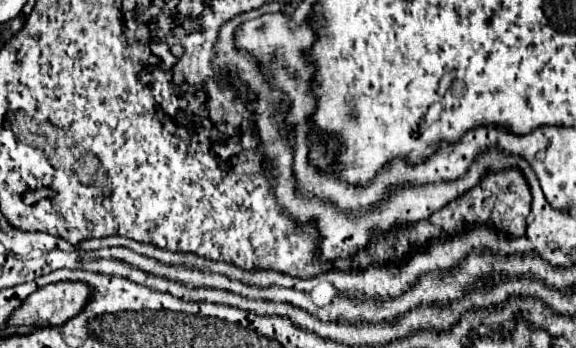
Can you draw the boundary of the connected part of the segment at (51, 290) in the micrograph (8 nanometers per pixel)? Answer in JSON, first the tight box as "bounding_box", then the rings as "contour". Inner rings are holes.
{"bounding_box":[31,282,89,324],"contour":[[[57,282],[39,288],[31,298],[31,324],[59,324],[81,312],[89,300],[89,290],[81,282]]]}

